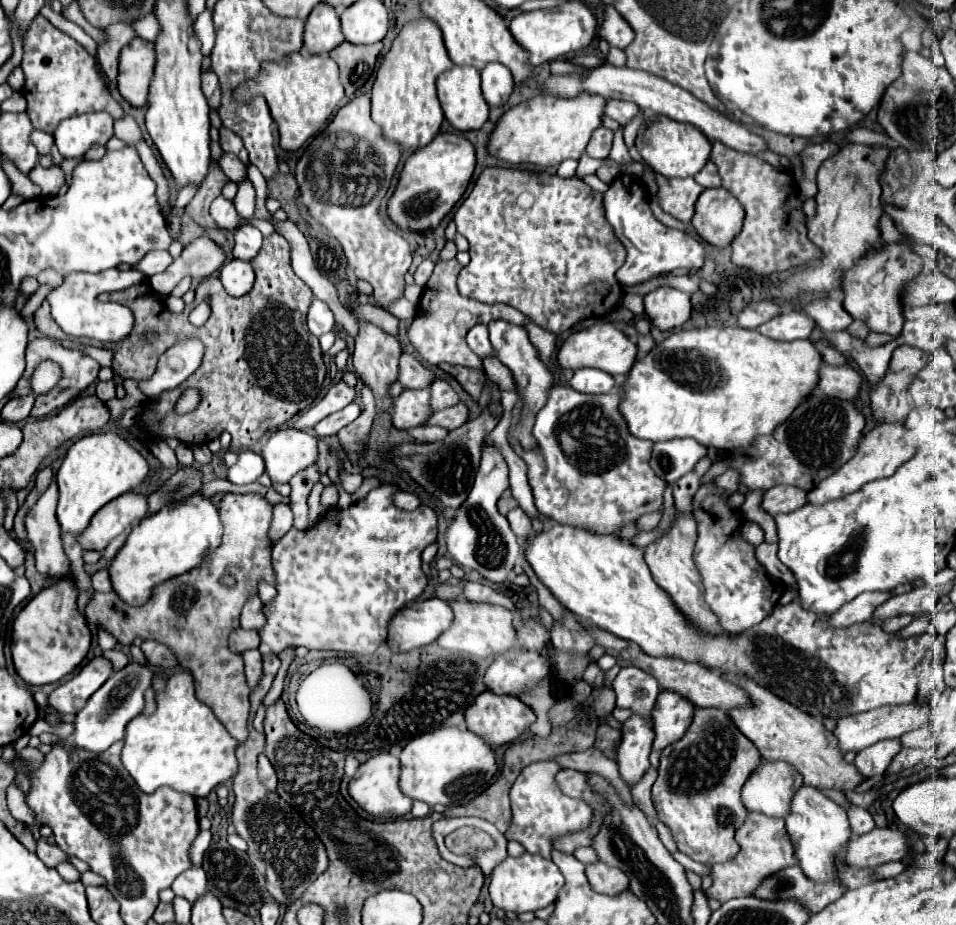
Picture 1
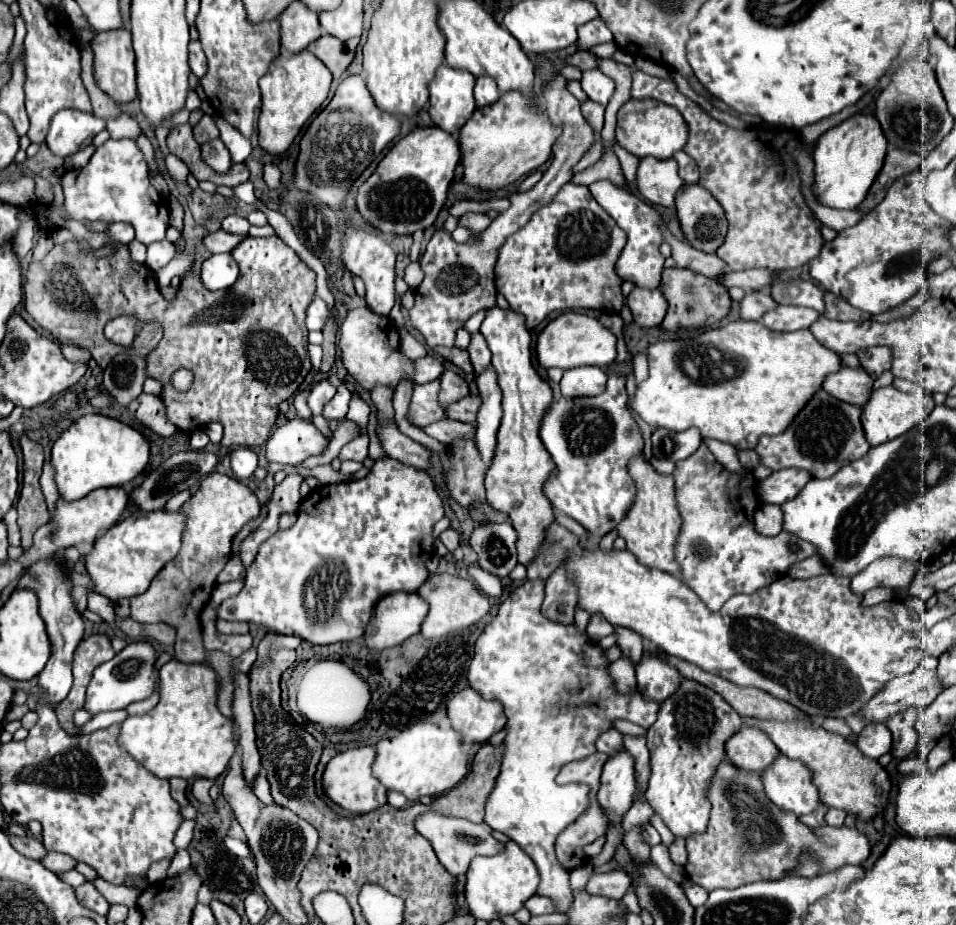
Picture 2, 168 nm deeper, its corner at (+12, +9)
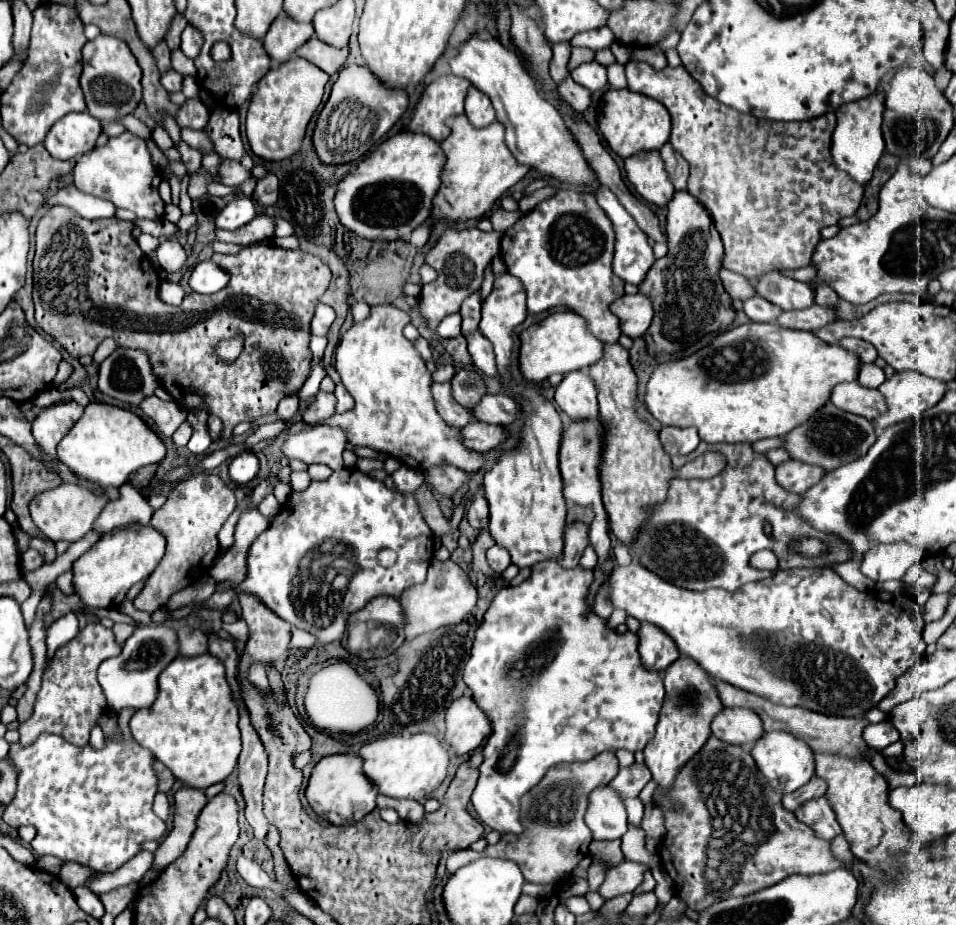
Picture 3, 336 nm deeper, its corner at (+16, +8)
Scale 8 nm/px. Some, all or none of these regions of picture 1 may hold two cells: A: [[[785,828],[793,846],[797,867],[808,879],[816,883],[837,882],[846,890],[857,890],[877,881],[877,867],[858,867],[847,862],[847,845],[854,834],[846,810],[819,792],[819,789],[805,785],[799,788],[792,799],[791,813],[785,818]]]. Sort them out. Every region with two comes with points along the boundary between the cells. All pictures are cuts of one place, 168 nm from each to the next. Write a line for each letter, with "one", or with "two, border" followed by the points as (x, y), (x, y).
A: one

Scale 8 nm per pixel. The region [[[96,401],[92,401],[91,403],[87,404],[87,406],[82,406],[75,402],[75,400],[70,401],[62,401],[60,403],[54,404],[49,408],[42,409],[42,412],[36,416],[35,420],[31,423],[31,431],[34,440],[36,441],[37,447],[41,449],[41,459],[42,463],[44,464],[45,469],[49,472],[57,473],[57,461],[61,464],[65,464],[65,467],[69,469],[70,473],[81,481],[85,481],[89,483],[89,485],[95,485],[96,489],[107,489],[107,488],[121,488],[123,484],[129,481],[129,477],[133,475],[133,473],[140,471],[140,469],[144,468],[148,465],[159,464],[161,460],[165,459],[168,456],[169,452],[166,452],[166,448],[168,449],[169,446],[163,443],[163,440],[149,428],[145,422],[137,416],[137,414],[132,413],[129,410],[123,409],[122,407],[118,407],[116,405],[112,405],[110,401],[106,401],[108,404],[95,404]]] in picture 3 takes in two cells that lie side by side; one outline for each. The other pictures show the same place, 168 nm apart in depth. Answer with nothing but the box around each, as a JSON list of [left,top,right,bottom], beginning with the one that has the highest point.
[[31,400,85,473],[57,401,169,490]]

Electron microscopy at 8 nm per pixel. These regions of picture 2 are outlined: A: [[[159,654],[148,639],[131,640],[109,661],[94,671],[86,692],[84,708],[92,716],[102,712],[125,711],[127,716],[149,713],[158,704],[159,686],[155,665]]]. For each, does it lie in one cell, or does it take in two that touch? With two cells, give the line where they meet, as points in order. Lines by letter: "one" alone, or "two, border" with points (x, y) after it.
A: two, border (157, 685), (146, 698), (131, 702), (124, 710)

